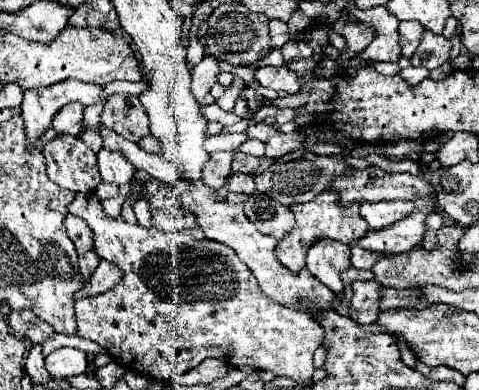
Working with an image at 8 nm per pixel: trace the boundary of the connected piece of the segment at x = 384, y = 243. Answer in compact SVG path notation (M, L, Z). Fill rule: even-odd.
M432 197L418 199L416 209L406 219L400 219L398 223L394 223L386 229L368 231L356 243L364 249L382 251L386 255L410 251L414 245L420 245L424 239L424 219L426 219L426 215L430 215L434 211L432 203L434 203Z

